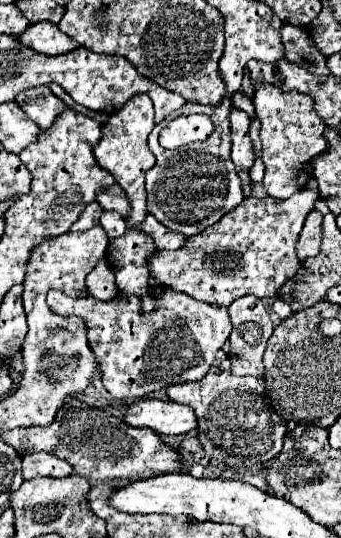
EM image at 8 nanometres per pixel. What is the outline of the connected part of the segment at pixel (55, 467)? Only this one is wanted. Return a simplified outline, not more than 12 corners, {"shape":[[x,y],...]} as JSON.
{"shape":[[48,452],[22,458],[24,480],[72,474],[66,460]]}

